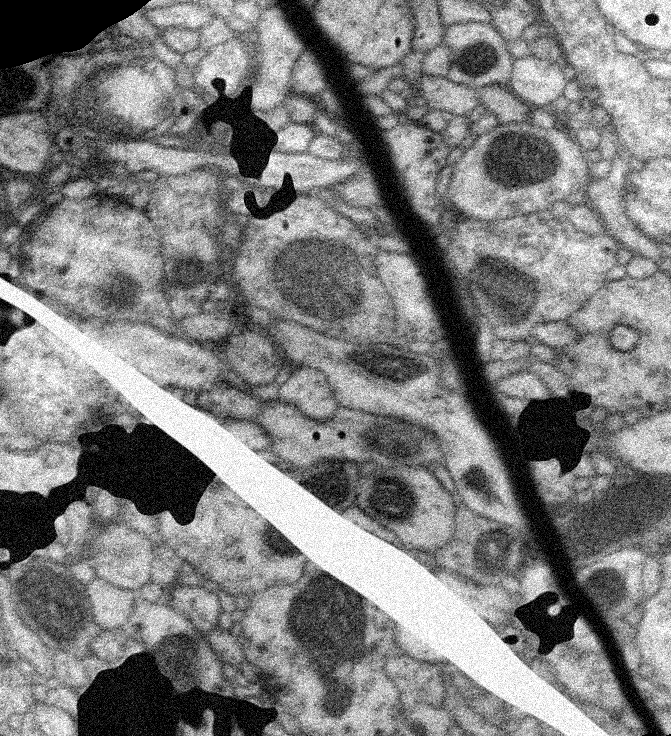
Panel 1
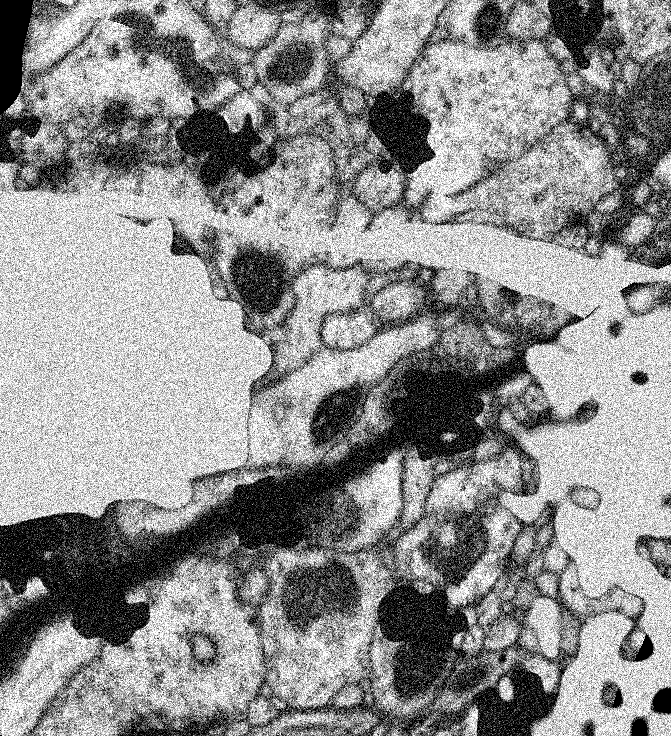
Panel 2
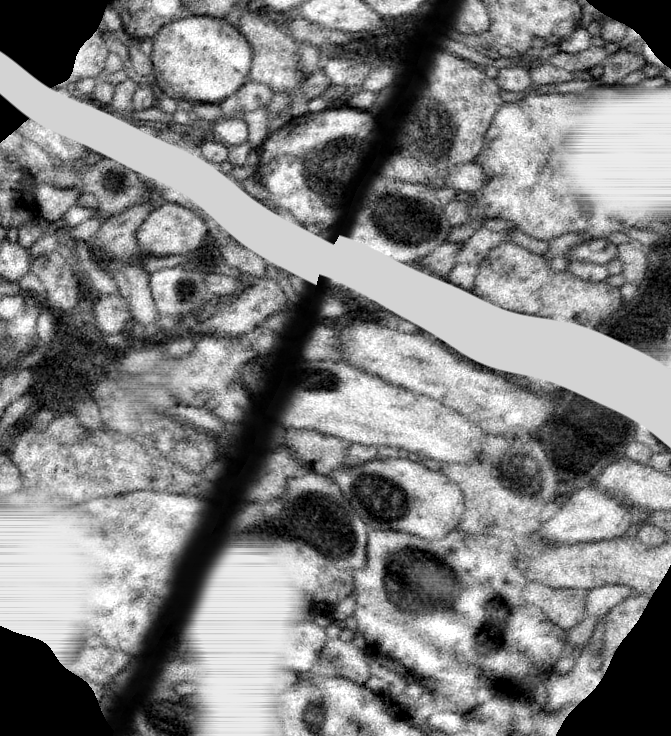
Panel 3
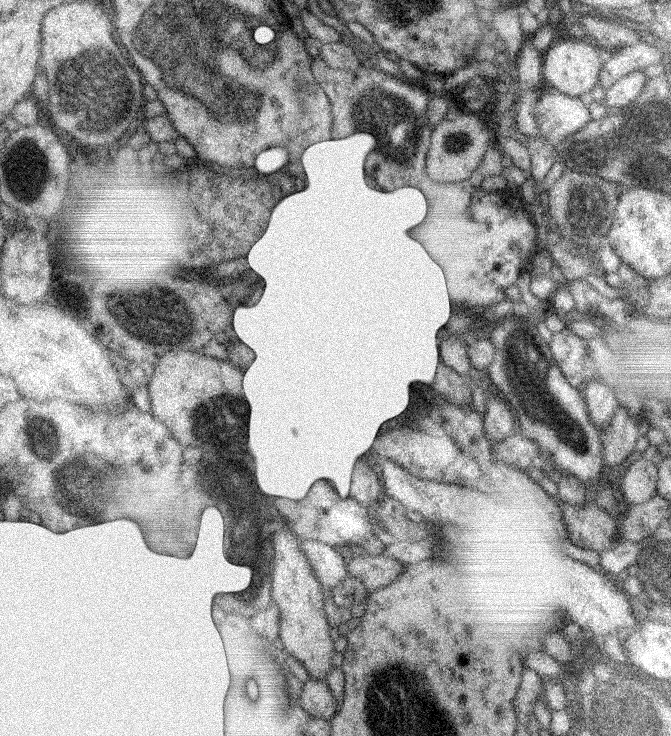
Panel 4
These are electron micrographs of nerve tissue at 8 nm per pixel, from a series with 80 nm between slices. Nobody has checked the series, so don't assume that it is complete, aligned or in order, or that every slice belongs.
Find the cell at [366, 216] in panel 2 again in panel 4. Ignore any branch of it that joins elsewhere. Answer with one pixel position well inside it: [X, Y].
[329, 568]

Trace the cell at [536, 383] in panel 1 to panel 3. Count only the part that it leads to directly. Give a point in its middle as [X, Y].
[472, 252]

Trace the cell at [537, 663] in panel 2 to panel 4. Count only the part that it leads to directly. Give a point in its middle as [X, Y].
[557, 116]

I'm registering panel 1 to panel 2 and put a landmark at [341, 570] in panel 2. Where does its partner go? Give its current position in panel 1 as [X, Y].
[473, 268]

